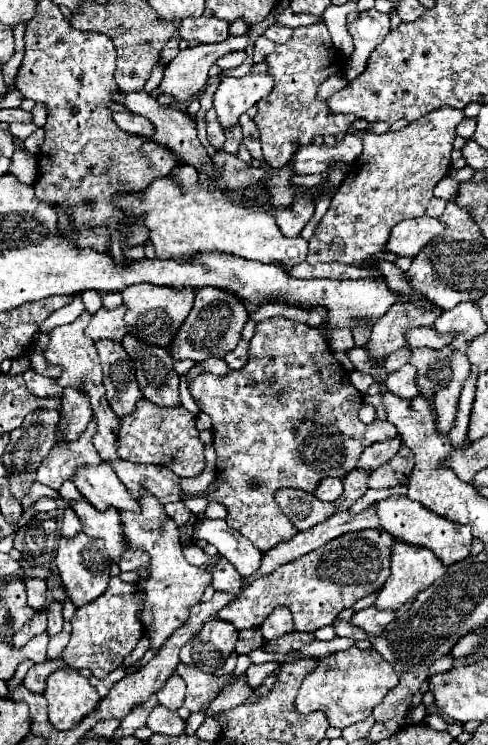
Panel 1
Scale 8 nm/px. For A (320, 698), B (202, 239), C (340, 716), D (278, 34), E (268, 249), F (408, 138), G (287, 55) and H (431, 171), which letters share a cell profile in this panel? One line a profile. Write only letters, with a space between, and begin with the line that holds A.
A C
B E
D
F H
G

